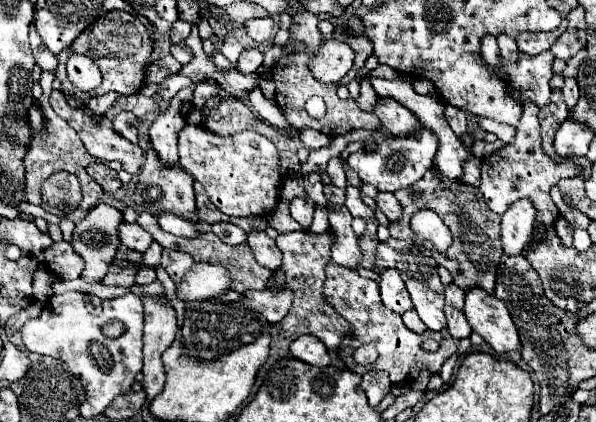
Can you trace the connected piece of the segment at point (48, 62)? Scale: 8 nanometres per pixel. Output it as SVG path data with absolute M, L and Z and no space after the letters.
M32 23L32 27L30 27L30 45L32 45L32 53L34 53L34 57L36 57L36 63L38 63L44 71L54 73L56 67L58 67L58 59L56 59L54 53L50 53L50 51L44 47L42 39L40 39L36 33L38 33L38 31L34 29L34 23Z

